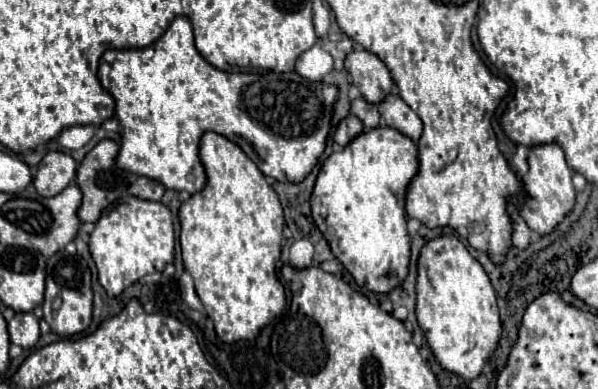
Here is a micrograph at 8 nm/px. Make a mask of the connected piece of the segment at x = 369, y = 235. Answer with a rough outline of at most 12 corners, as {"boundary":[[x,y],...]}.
{"boundary":[[391,127],[323,163],[315,225],[355,283],[409,273],[417,145]]}

